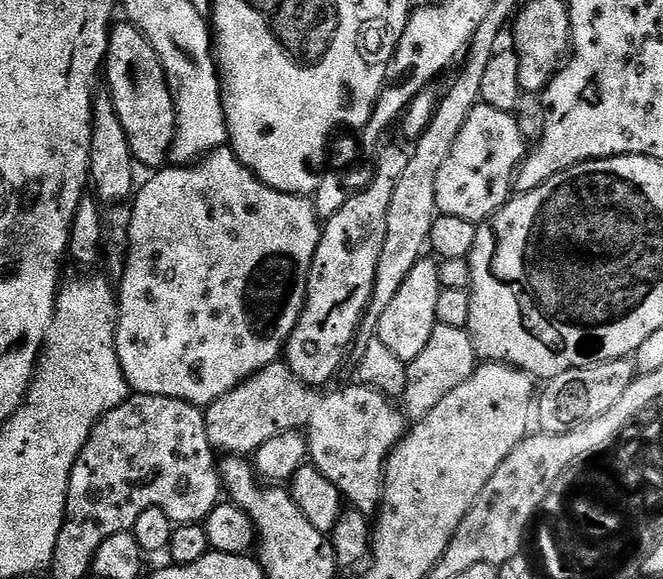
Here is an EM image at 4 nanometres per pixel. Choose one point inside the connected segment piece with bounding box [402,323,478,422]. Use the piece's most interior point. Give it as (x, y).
(448, 358)

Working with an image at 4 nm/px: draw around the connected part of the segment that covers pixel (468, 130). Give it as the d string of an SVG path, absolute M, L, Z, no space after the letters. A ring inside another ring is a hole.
M476 104L474 110L470 110L470 118L466 118L466 123L462 125L458 139L454 141L454 150L450 150L442 170L438 170L438 187L434 190L437 213L450 218L466 218L477 226L483 224L498 209L504 207L513 195L514 177L525 155L526 141L522 130L518 130L515 115L511 112L494 110L494 106Z

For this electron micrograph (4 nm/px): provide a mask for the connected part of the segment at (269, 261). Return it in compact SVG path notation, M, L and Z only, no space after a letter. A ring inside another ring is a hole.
M225 146L208 153L203 160L187 166L165 166L156 170L146 186L135 193L131 201L132 221L128 261L125 262L124 277L118 282L118 319L116 321L116 349L122 374L133 393L145 396L165 396L190 402L207 409L222 394L230 394L242 382L258 374L266 366L277 363L285 355L290 334L304 309L308 297L308 279L318 250L322 221L316 214L315 203L302 196L291 196L274 190L261 182L244 163Z

